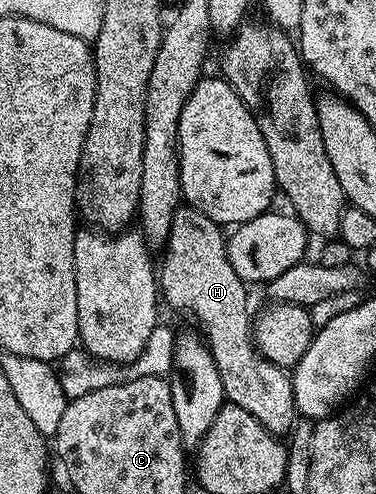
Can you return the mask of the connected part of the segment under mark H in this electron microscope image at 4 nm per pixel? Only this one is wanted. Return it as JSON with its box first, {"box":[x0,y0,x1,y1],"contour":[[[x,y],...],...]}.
{"box":[158,207,298,435],"contour":[[[195,207],[177,208],[172,220],[172,227],[168,232],[167,249],[168,254],[164,257],[164,274],[160,273],[158,277],[159,288],[164,290],[172,285],[172,293],[176,297],[182,296],[184,289],[188,289],[188,297],[192,300],[192,309],[196,312],[197,319],[204,324],[202,333],[206,338],[208,348],[212,350],[212,358],[220,372],[225,398],[231,404],[242,407],[242,411],[250,411],[250,415],[254,415],[254,419],[258,419],[258,423],[262,423],[262,427],[266,427],[269,433],[273,435],[291,434],[292,426],[295,425],[298,418],[291,376],[279,365],[261,359],[251,348],[248,350],[244,345],[236,345],[236,341],[244,341],[247,337],[249,340],[250,337],[248,293],[244,290],[247,289],[246,282],[230,267],[226,252],[226,239],[222,234],[221,226]]]}

